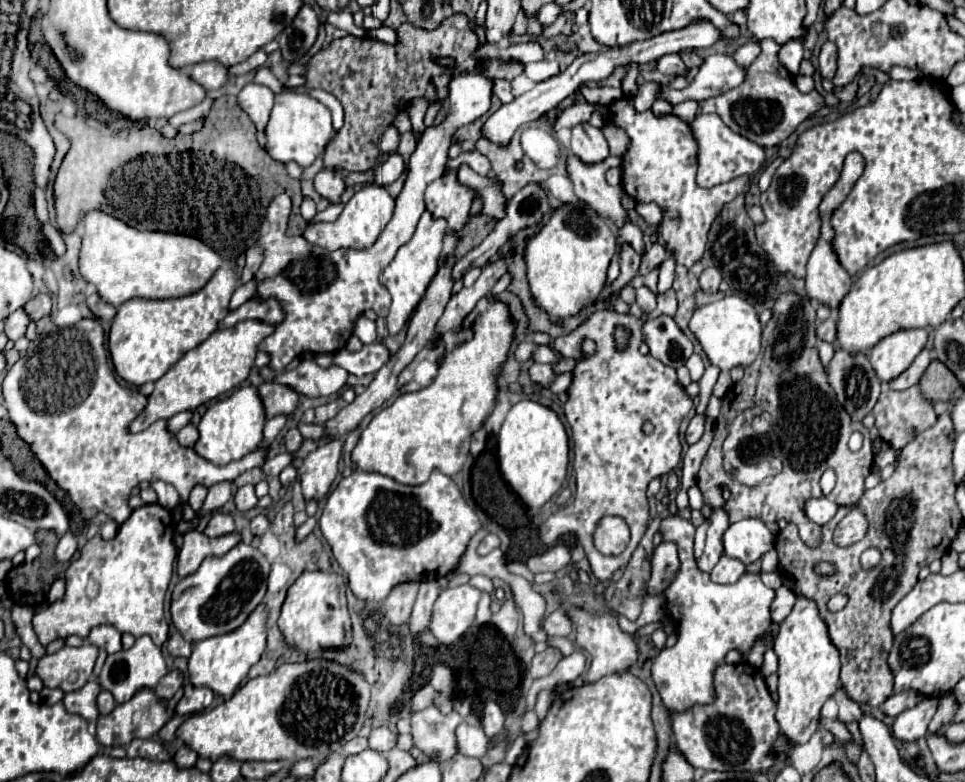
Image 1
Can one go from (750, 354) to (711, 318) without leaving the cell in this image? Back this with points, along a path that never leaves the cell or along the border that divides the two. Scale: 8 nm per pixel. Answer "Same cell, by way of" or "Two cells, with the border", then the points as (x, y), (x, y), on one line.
Same cell, by way of (723, 350)

